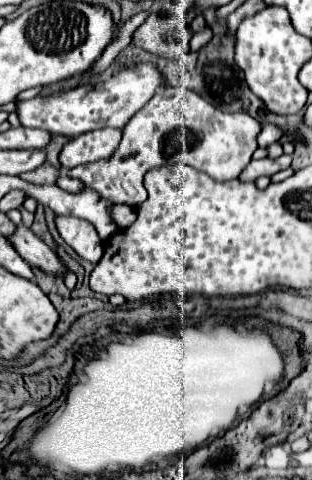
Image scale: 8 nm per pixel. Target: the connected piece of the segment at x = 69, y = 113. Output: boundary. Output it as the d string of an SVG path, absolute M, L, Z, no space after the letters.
M134 64L128 70L118 72L104 84L96 86L78 86L74 90L68 90L54 98L34 98L28 102L18 104L18 114L24 126L28 128L42 128L48 132L54 132L58 136L76 138L82 132L98 130L98 128L124 128L126 120L154 96L154 90L162 84L160 72L154 68L154 64Z

